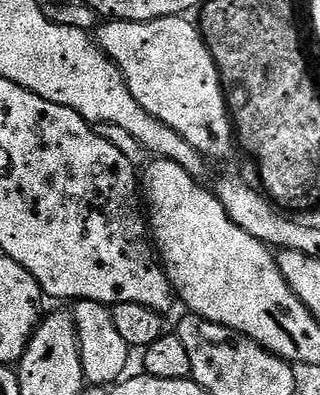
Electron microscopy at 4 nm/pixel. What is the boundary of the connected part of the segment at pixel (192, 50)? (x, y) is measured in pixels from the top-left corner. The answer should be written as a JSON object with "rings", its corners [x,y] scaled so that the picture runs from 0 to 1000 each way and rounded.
{"rings":[[[575,41],[500,43],[481,53],[359,53],[331,51],[300,76],[297,94],[316,124],[378,172],[384,200],[422,241],[434,271],[484,301],[497,301],[538,327],[556,349],[569,347],[597,375],[641,397],[703,408],[734,377],[734,329],[703,263],[703,235],[691,228],[691,195],[666,157],[659,129],[628,94],[628,76]]]}

